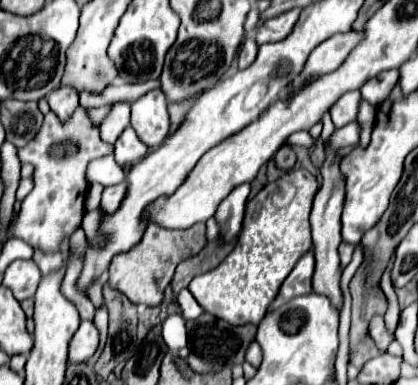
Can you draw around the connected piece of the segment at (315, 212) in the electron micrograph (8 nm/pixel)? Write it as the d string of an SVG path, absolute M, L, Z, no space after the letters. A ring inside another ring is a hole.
M329 152L323 166L321 176L323 184L313 200L311 210L311 228L313 228L313 252L315 252L315 274L313 274L313 292L327 296L335 306L343 304L341 288L339 288L339 254L337 248L341 244L341 212L343 212L343 198L345 198L345 178L339 170L341 156L335 152Z

